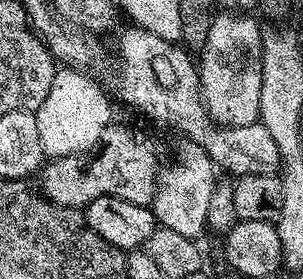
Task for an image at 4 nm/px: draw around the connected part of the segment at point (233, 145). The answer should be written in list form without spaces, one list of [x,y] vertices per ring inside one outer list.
[[[140,26],[122,31],[116,42],[116,54],[120,57],[116,66],[116,90],[121,100],[138,113],[185,134],[188,142],[201,146],[221,171],[229,170],[232,176],[279,171],[278,144],[274,144],[274,136],[270,136],[259,120],[245,126],[219,127],[208,115],[199,85],[194,81],[197,63],[183,49],[188,51],[183,45],[168,41],[163,33],[155,34]]]

